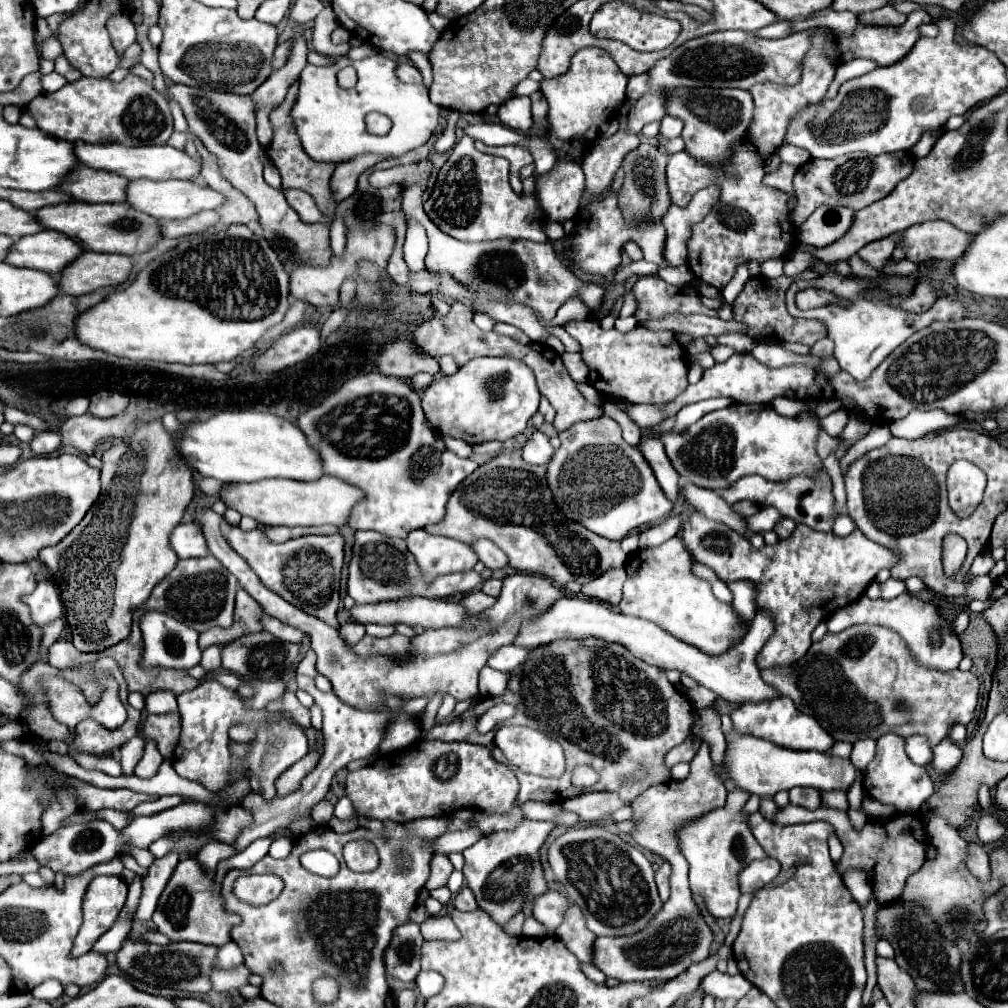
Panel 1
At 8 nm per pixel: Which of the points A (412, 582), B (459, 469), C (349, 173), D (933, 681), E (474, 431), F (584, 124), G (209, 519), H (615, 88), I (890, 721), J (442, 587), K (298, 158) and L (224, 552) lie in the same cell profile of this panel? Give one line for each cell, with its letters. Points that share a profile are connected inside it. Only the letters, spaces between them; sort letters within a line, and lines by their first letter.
A J
B
C
D I
E
F H
G L
K

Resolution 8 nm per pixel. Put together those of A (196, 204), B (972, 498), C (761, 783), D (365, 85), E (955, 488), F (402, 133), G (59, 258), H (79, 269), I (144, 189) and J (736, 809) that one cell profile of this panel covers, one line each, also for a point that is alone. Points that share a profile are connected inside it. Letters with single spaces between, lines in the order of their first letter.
A I
B E
C
D F
G
H
J

